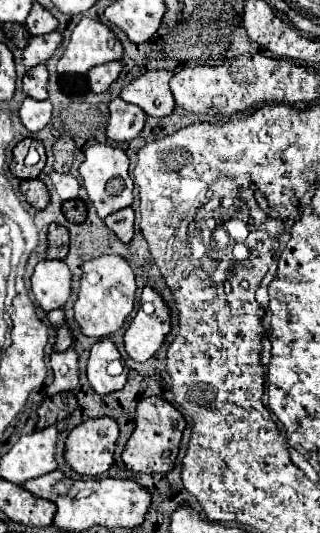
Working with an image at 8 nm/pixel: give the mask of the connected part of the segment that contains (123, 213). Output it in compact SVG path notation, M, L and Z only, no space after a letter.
M125 207L125 209L105 217L105 223L123 243L129 243L131 237L133 237L133 219L135 219L133 217L133 209Z

